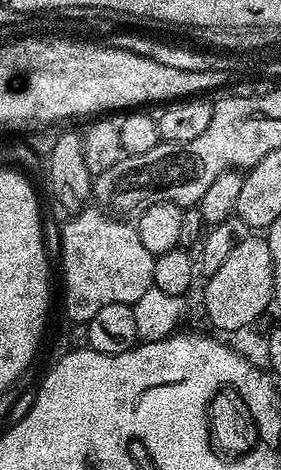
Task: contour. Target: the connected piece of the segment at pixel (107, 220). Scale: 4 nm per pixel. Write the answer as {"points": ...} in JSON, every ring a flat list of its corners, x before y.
{"points":[[88,207,64,223,63,309,68,322,89,322,109,303,132,306,153,286,156,254,145,251,134,224,123,221,102,208]]}

